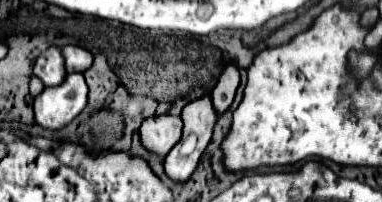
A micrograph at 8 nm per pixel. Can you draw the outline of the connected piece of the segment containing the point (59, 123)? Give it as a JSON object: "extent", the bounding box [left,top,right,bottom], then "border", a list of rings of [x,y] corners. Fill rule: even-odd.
{"extent":[35,74,87,128],"border":[[[67,74],[59,86],[47,86],[35,96],[35,122],[43,128],[63,128],[87,104],[83,74]]]}

